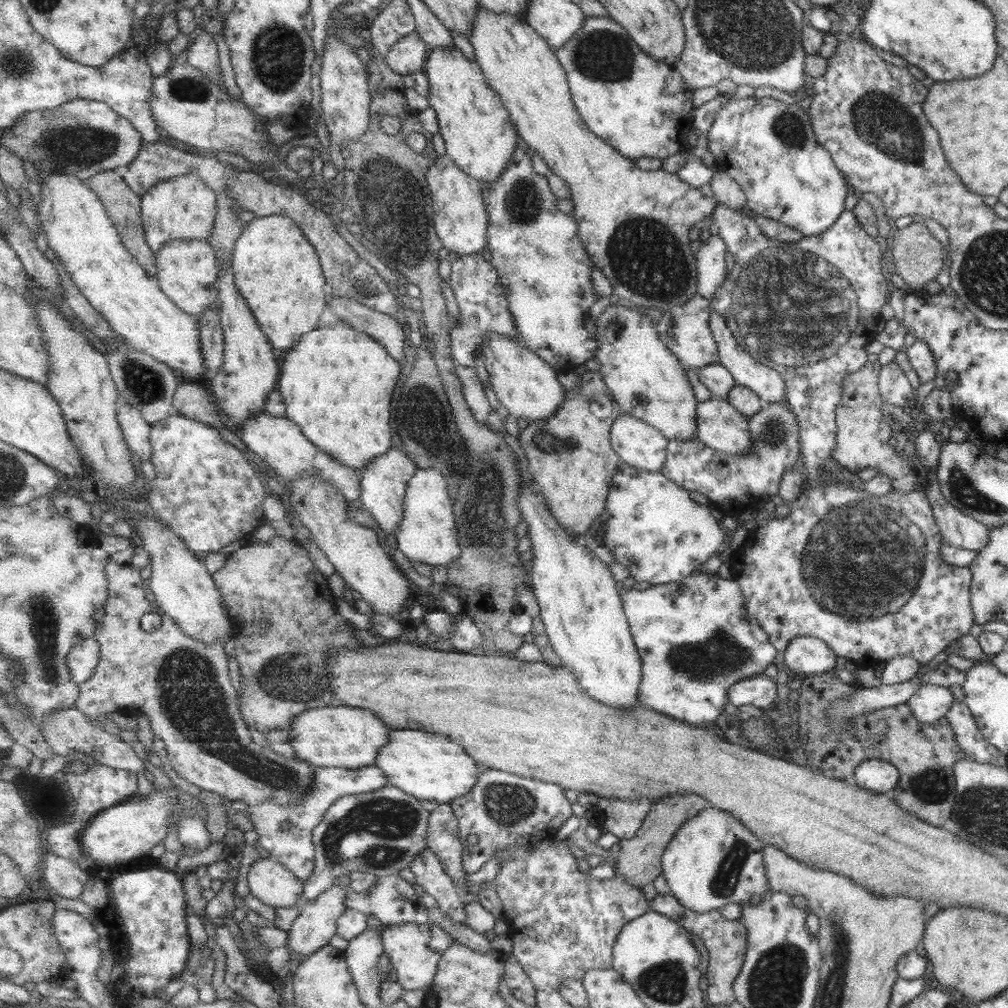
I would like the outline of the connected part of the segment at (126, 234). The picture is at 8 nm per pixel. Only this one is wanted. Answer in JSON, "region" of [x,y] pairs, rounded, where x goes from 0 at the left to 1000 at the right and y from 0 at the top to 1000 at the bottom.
{"region":[[[113,169],[101,171],[101,173],[89,177],[86,183],[91,186],[104,200],[110,215],[116,222],[121,240],[124,241],[125,246],[141,261],[141,264],[145,265],[145,268],[148,269],[150,273],[157,274],[158,266],[156,263],[156,254],[146,238],[147,230],[144,225],[141,193],[137,192],[129,183],[125,181],[124,177]]]}

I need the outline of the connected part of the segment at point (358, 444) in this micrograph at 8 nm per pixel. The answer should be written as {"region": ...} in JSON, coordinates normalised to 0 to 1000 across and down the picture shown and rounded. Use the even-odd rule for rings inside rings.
{"region":[[[337,318],[337,323],[332,321],[331,325],[315,325],[315,327],[308,329],[308,331],[304,331],[298,338],[298,341],[287,346],[287,350],[283,353],[283,358],[279,365],[279,378],[276,386],[281,391],[286,402],[285,413],[292,416],[300,424],[304,433],[312,440],[326,448],[333,456],[336,456],[343,462],[361,467],[364,462],[368,461],[369,456],[374,456],[374,454],[385,450],[393,441],[393,438],[389,437],[391,435],[391,427],[389,427],[389,397],[391,397],[393,383],[397,379],[397,371],[399,371],[399,361],[386,350],[386,347],[378,339],[375,339],[368,331],[357,329],[344,319]]]}

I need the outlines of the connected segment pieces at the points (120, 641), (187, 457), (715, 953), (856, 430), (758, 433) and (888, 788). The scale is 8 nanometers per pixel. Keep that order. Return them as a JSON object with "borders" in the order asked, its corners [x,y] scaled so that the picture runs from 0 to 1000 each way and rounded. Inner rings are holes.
{"borders":[[[[109,555],[106,566],[109,594],[105,599],[106,608],[98,617],[94,629],[101,641],[101,656],[95,669],[79,680],[77,701],[89,713],[99,716],[103,715],[105,706],[132,705],[147,709],[154,728],[166,739],[167,753],[172,762],[198,783],[215,786],[227,794],[241,794],[247,800],[256,800],[268,793],[274,793],[276,799],[283,801],[299,797],[313,775],[311,759],[302,753],[285,752],[273,746],[269,740],[258,740],[252,736],[249,721],[239,704],[236,684],[230,677],[229,653],[224,649],[224,635],[206,640],[185,629],[159,599],[147,595],[145,575],[131,559],[117,560]],[[149,608],[157,608],[162,613],[162,620],[153,627],[145,627],[141,623],[141,613]]],[[[178,409],[153,421],[150,434],[153,441],[150,458],[157,470],[147,479],[147,489],[143,492],[142,502],[172,524],[185,537],[187,544],[199,552],[216,548],[230,538],[246,538],[254,524],[266,519],[263,496],[268,491],[268,485],[259,469],[248,460],[248,453],[240,440],[227,439],[220,434],[218,425],[187,415]]],[[[668,886],[653,887],[648,893],[647,903],[659,906],[675,917],[679,918],[685,925],[692,927],[703,946],[701,960],[702,980],[700,982],[703,994],[710,998],[724,997],[729,992],[727,976],[735,963],[739,944],[741,941],[741,923],[733,912],[722,913],[714,907],[713,903],[694,907],[679,899]]],[[[859,358],[851,369],[842,371],[837,376],[834,399],[828,407],[830,430],[826,455],[835,464],[845,468],[851,468],[857,464],[869,464],[871,470],[884,474],[887,479],[886,485],[892,485],[892,488],[899,490],[904,486],[916,484],[918,480],[902,454],[890,449],[881,439],[887,429],[877,418],[873,407],[876,400],[871,384],[874,363],[871,358],[868,360]]],[[[758,400],[750,411],[742,414],[742,418],[744,437],[747,438],[745,449],[741,451],[725,451],[724,449],[709,447],[707,444],[699,444],[696,436],[684,438],[669,436],[665,437],[664,453],[660,464],[656,467],[681,486],[690,486],[698,490],[705,500],[718,511],[732,514],[740,505],[750,503],[761,493],[771,491],[774,482],[773,478],[776,476],[778,469],[795,458],[793,421],[781,400]]],[[[872,752],[855,755],[848,763],[848,778],[868,787],[883,788],[892,775],[891,763]]]]}

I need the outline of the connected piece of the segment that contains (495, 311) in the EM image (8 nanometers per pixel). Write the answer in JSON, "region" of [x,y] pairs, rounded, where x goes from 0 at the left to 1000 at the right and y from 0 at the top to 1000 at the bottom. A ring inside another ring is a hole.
{"region":[[[483,252],[457,253],[448,260],[446,280],[456,304],[456,319],[448,326],[448,351],[456,362],[469,364],[474,351],[481,346],[483,329],[494,328],[521,342],[518,330],[513,324],[510,311],[507,310],[505,292],[497,283],[497,273],[485,258]]]}

